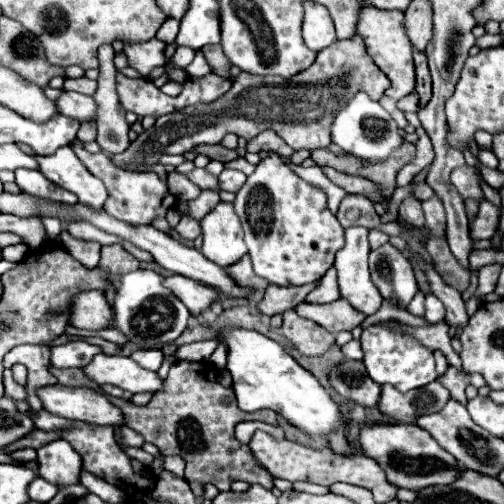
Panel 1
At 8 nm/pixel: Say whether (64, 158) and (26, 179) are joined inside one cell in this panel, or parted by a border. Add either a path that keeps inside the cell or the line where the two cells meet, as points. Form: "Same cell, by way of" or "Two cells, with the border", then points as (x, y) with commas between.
Two cells, with the border (37, 169), (50, 182), (54, 182), (54, 184), (73, 192), (78, 197), (79, 203)

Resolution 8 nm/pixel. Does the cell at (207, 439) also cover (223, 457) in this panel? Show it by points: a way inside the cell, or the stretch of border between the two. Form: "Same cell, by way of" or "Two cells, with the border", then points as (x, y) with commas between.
Same cell, by way of (219, 447)

